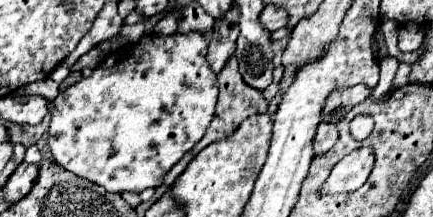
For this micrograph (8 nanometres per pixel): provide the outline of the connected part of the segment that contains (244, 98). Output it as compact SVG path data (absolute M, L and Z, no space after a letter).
M232 55L228 59L228 63L224 65L224 69L218 73L218 89L220 89L220 95L218 95L218 105L216 105L216 115L206 131L206 135L200 139L200 143L196 143L196 147L192 149L192 153L196 155L198 151L202 151L204 147L208 147L212 141L218 141L218 139L224 139L228 135L232 135L232 131L236 131L236 127L250 115L254 113L264 113L268 109L268 103L264 101L262 93L248 87L244 83L244 79L240 79L240 73L238 73L238 59L236 55Z

